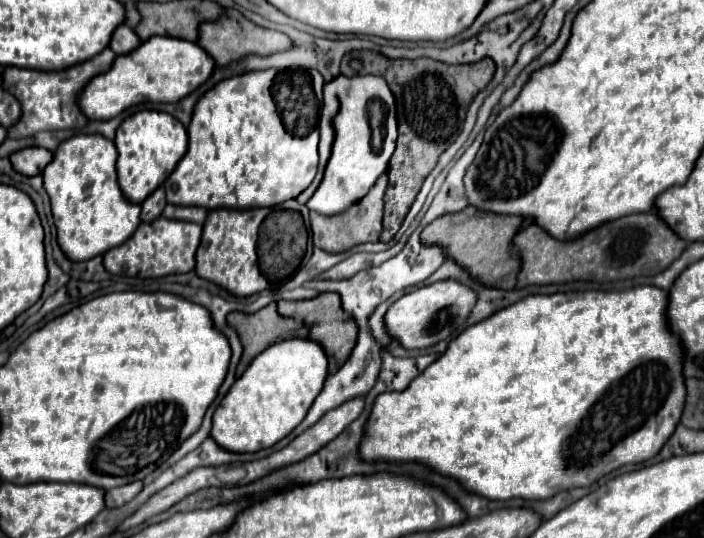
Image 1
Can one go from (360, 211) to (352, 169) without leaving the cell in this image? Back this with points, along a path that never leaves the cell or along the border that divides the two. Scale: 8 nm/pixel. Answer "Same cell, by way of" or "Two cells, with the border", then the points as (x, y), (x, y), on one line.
Two cells, with the border (321, 214), (333, 216), (341, 214), (341, 211), (348, 210), (350, 206), (353, 206), (353, 203), (360, 202), (368, 194), (382, 174), (387, 173)

